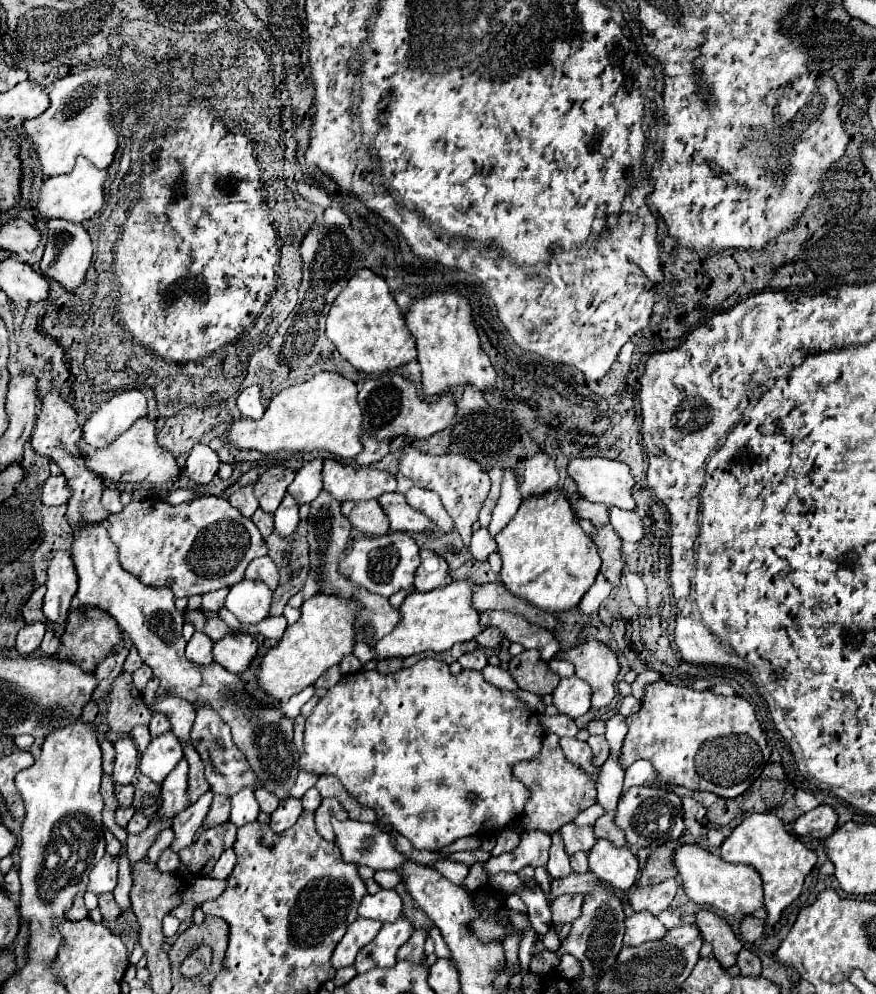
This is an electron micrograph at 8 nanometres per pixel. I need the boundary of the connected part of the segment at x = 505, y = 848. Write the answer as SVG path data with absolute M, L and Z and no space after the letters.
M502 830L497 836L496 845L491 851L492 856L501 855L515 849L519 844L521 834L514 830Z

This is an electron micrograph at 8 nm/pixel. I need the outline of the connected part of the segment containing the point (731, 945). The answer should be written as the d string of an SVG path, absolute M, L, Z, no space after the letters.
M701 909L695 915L695 925L703 937L703 941L713 945L713 955L715 959L723 965L723 967L731 967L735 965L737 953L741 951L741 941L735 937L735 933L731 931L731 927L727 925L725 919L721 919L719 915Z

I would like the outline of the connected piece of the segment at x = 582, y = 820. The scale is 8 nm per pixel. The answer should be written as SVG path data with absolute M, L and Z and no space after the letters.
M595 803L595 805L591 805L589 809L585 809L585 811L581 811L575 819L573 819L573 825L577 825L577 827L583 827L583 825L595 825L595 821L603 815L605 811L603 811L603 807L599 805L599 803Z

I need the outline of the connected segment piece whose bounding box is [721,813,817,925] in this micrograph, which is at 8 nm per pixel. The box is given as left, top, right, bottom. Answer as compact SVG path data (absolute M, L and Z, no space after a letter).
M771 813L751 815L741 825L733 829L733 833L721 845L721 859L727 863L741 863L751 865L759 871L763 881L763 901L765 901L765 923L775 925L781 917L781 911L791 905L803 887L805 877L817 863L815 851L811 851L805 843L801 843L795 835L789 835L783 823L773 817Z

